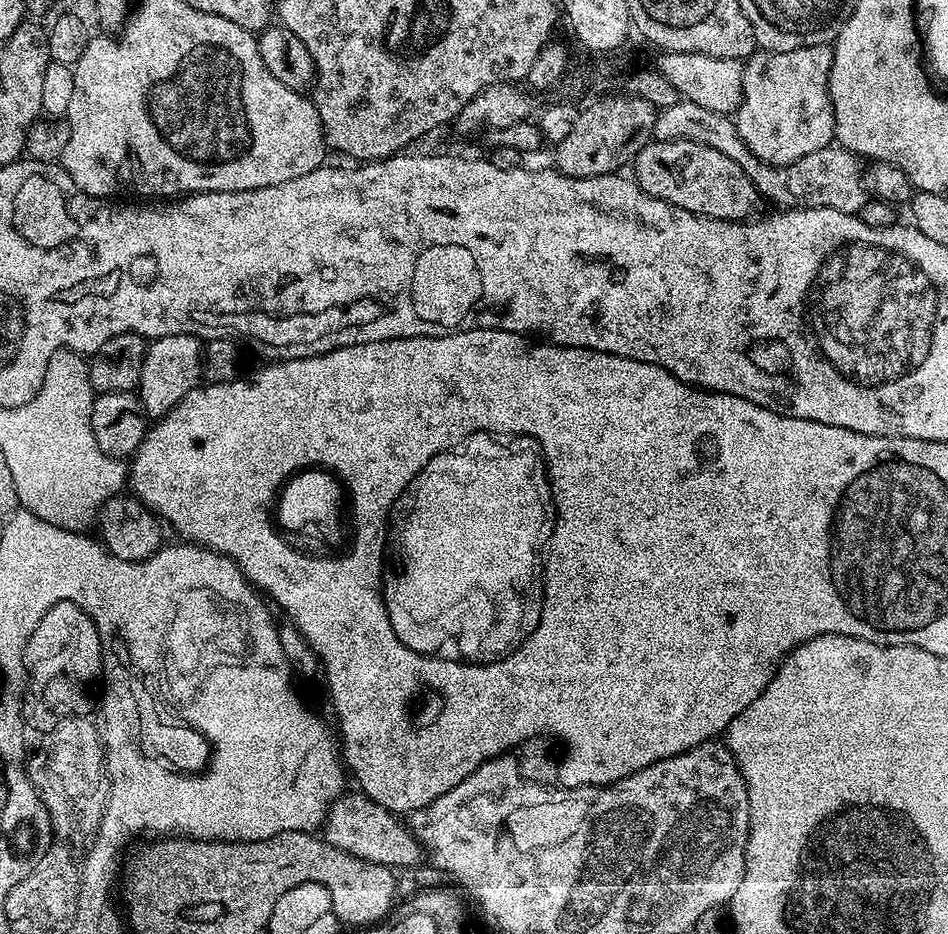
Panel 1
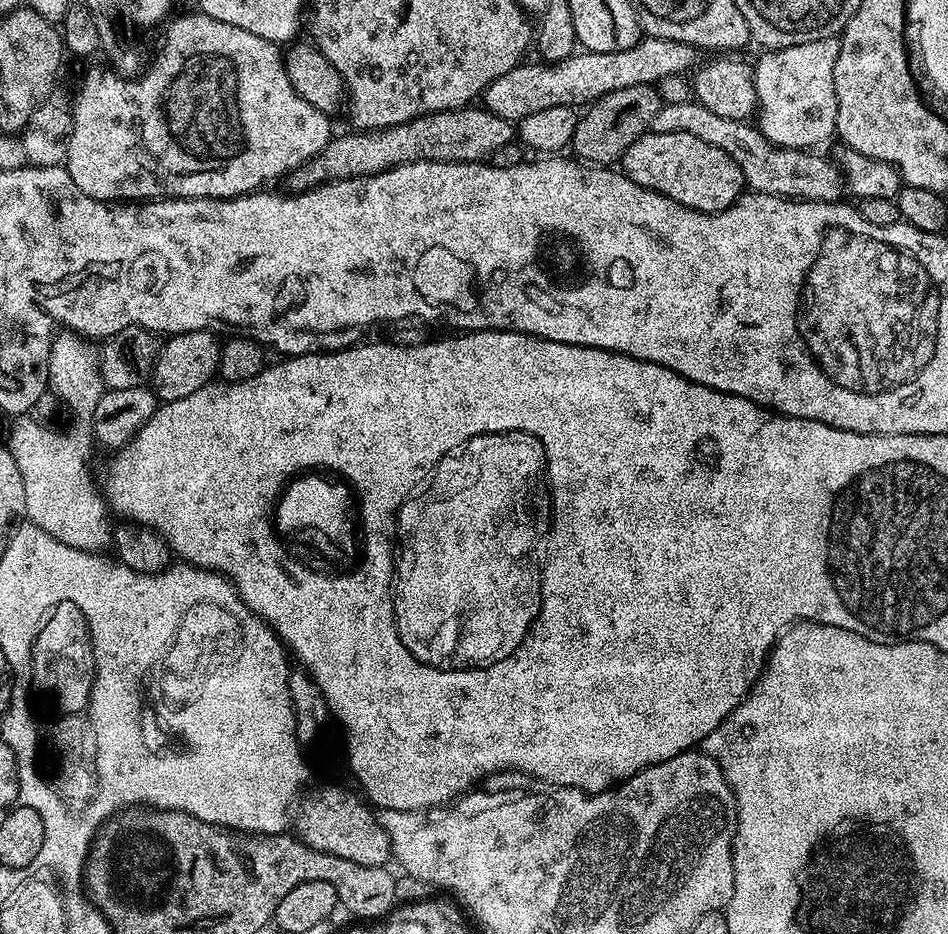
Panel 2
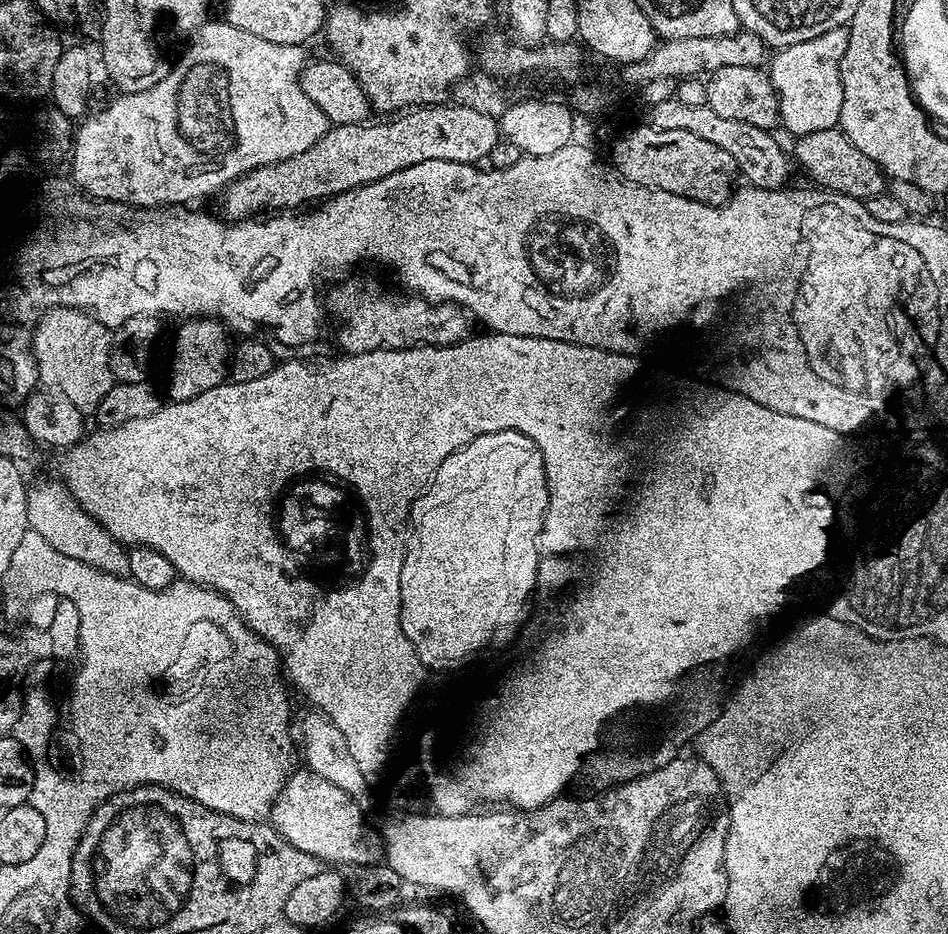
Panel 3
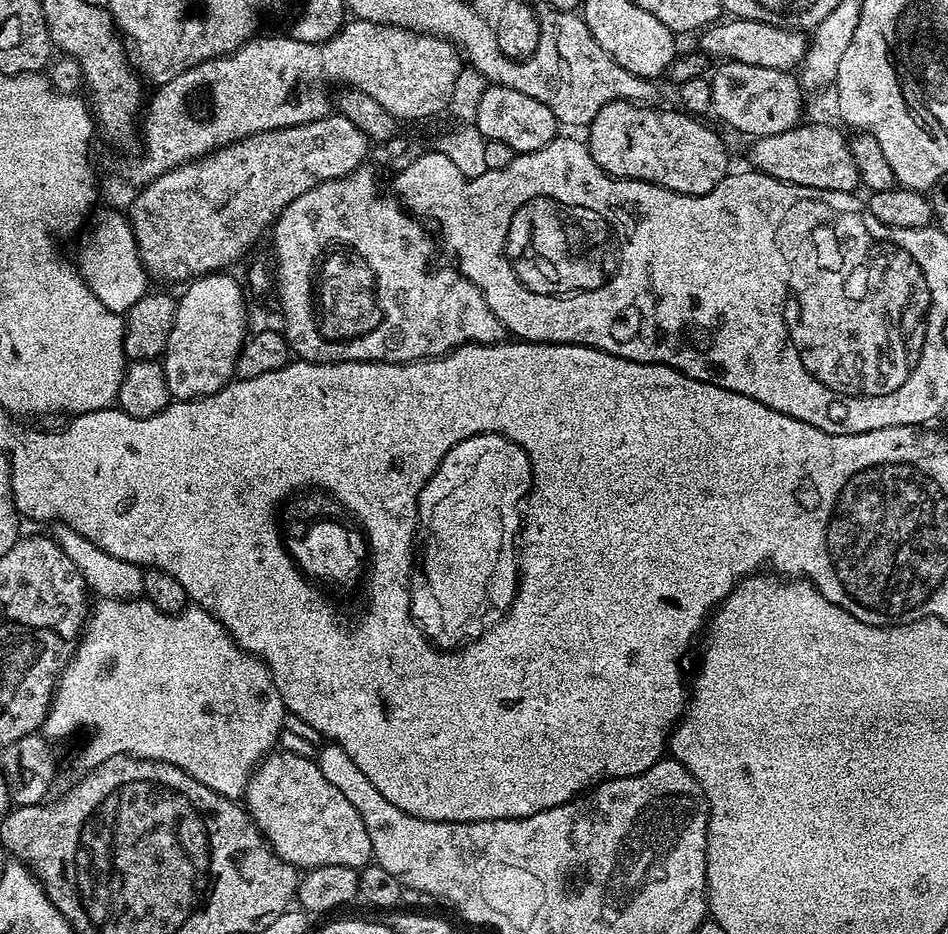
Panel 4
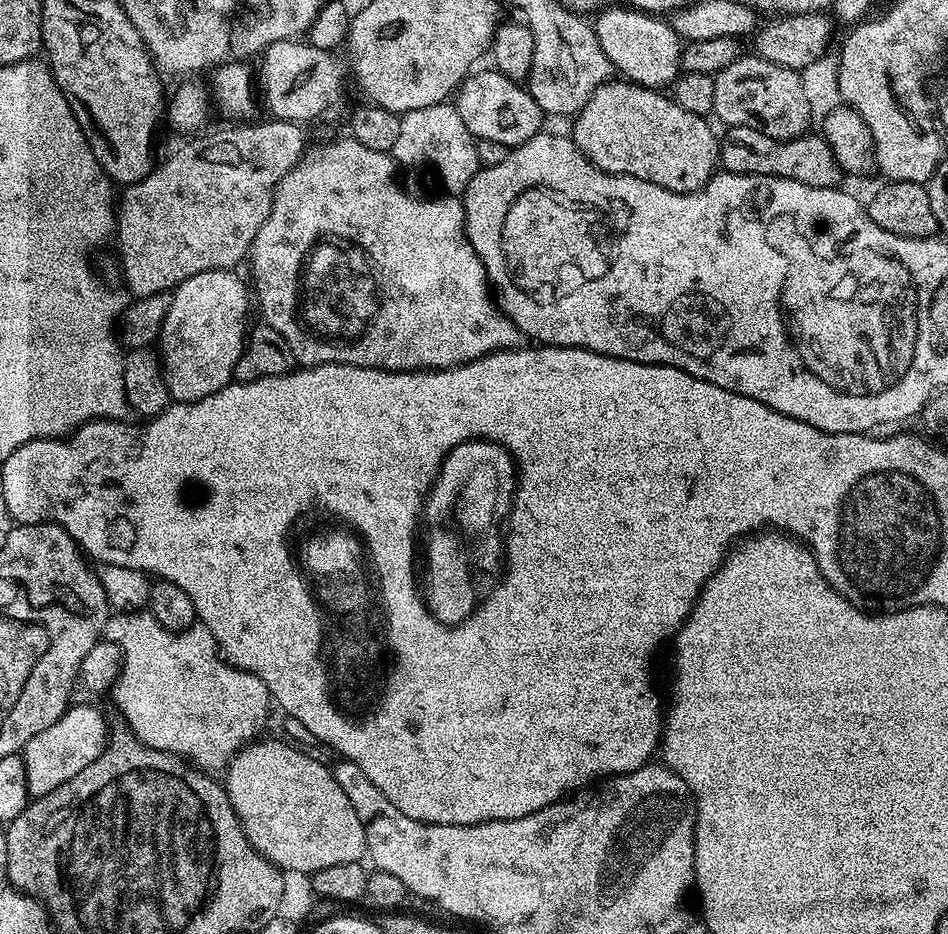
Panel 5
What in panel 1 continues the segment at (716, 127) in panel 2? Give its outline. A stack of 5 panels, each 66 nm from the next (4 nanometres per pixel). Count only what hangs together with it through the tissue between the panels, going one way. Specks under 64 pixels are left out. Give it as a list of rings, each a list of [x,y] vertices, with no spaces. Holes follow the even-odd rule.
[[[683,98],[674,106],[663,109],[656,118],[657,140],[689,140],[702,146],[710,146],[710,150],[719,150],[726,158],[734,158],[738,166],[754,182],[761,197],[768,200],[780,210],[789,208],[829,208],[842,210],[851,216],[859,214],[862,206],[870,199],[866,187],[866,172],[860,164],[861,157],[848,149],[829,146],[822,150],[814,150],[802,158],[789,164],[768,164],[760,160],[742,142],[736,129],[736,121],[731,115],[718,110],[706,110],[706,106],[698,106],[698,102],[690,102]]]

